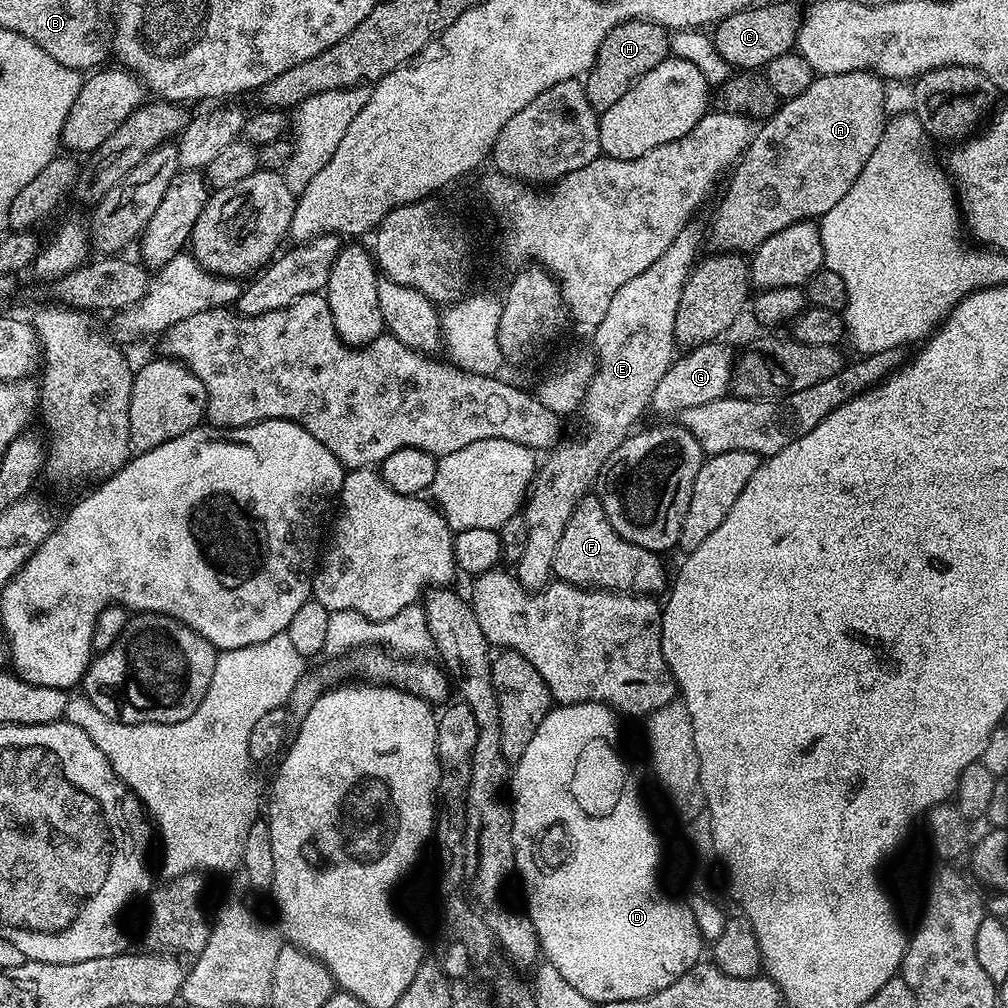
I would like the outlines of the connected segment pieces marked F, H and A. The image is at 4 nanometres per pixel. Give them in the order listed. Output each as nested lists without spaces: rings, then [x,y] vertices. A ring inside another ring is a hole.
[[[589,494],[578,502],[578,506],[574,506],[574,514],[570,514],[566,530],[562,530],[558,551],[554,553],[552,575],[557,581],[576,588],[656,596],[670,584],[670,572],[664,569],[660,560],[663,559],[657,553],[634,546],[634,542],[626,542],[626,538],[610,526],[599,495]]]
[[[627,20],[614,26],[614,30],[606,34],[596,55],[596,61],[582,80],[590,106],[596,109],[597,113],[614,106],[614,102],[618,102],[618,98],[622,98],[622,94],[630,90],[634,81],[642,78],[642,74],[654,70],[654,66],[658,66],[658,62],[667,60],[669,55],[670,32],[660,24],[649,20]]]
[[[854,70],[846,74],[817,75],[798,98],[783,101],[777,111],[759,125],[761,128],[755,129],[743,156],[727,177],[728,189],[720,200],[716,225],[710,228],[710,240],[717,244],[715,247],[748,254],[766,242],[766,238],[778,234],[778,230],[786,230],[786,226],[794,222],[815,221],[834,210],[834,206],[846,198],[846,190],[854,186],[858,174],[862,174],[862,166],[866,166],[882,138],[886,123],[884,87],[885,81],[875,72]]]

